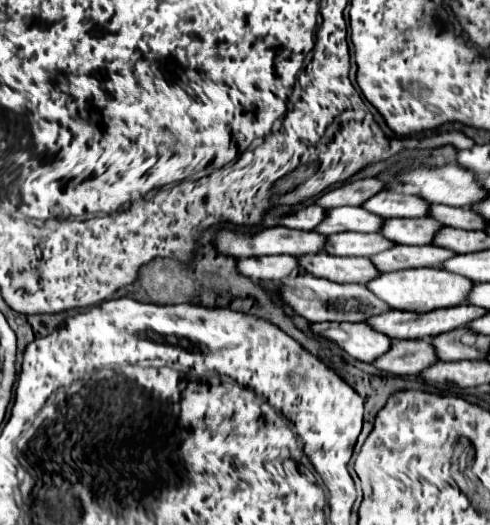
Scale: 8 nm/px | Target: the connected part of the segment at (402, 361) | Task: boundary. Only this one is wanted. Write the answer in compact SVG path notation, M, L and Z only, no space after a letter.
M393 338L391 348L385 355L377 357L371 365L389 375L417 375L421 367L429 367L429 363L437 361L433 355L433 347L429 339L413 339L413 341L403 341L403 339Z

